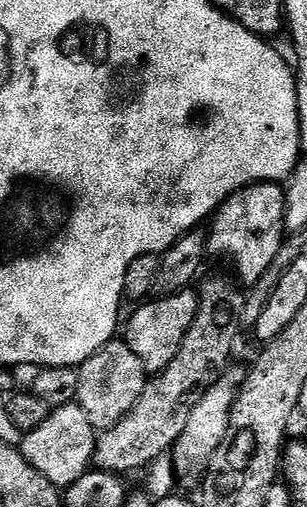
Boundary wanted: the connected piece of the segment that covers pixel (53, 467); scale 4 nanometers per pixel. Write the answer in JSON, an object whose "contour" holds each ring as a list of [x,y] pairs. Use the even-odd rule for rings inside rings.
{"contour":[[[75,402],[53,409],[41,426],[25,433],[21,437],[20,451],[32,470],[44,474],[44,478],[48,478],[48,482],[55,484],[59,490],[65,490],[72,486],[72,482],[80,482],[83,474],[91,471],[95,439],[96,430],[92,422],[88,422],[88,414],[84,414],[82,407]]]}

